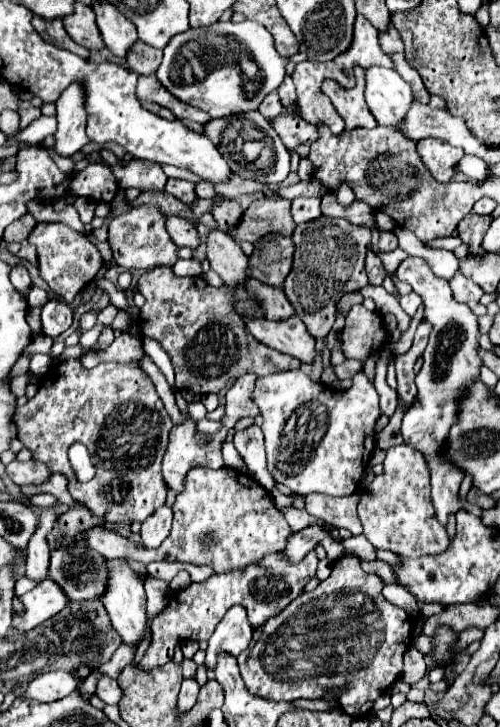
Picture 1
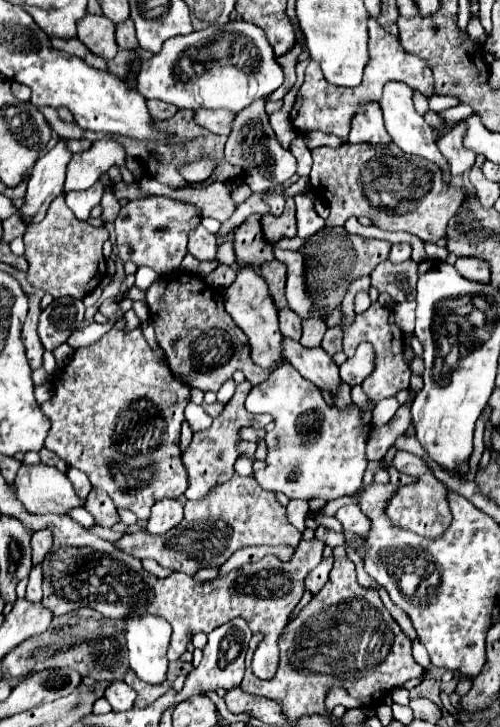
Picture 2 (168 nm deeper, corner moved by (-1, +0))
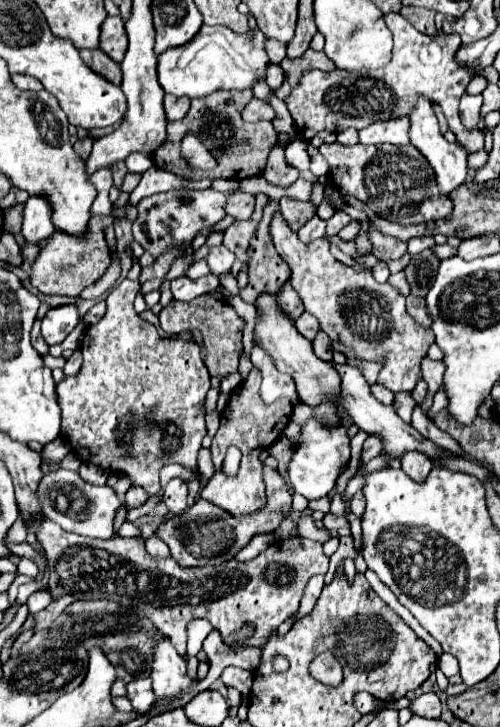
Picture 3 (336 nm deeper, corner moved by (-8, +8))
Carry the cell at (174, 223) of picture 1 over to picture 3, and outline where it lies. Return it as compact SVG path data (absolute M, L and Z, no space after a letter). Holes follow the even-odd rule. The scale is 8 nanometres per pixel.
M224 245L210 247L208 257L206 257L206 261L208 261L208 265L210 265L210 271L212 271L216 277L218 277L220 273L224 273L224 271L230 271L234 259L236 259L234 253L232 253L230 249L226 249Z

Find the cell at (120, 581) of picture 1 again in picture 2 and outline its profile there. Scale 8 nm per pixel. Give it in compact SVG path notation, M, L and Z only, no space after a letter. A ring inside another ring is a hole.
M141 615L141 619L125 619L125 637L129 647L131 669L139 679L159 685L167 679L167 645L171 625L161 617Z

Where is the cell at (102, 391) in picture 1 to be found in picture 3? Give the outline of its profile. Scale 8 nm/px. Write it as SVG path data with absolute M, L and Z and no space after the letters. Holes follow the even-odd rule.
M124 279L106 297L106 315L88 327L80 351L84 357L82 369L74 377L64 377L58 383L58 405L62 407L60 435L68 441L72 451L84 463L98 465L110 473L124 473L132 485L140 485L148 497L160 491L160 469L178 463L186 469L198 471L196 455L206 435L204 425L204 397L210 389L210 375L202 363L200 347L196 341L164 339L158 335L156 325L142 321L132 303L142 281Z

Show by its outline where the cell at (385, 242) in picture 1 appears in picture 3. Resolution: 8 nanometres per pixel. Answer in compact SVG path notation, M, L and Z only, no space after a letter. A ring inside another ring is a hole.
M412 237L412 239L408 239L408 253L410 255L418 255L430 247L434 247L434 237Z

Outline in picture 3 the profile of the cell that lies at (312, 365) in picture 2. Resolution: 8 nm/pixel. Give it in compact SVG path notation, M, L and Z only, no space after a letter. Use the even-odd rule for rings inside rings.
M332 363L332 367L338 371L338 375L340 375L340 379L342 379L342 383L340 383L340 393L338 393L338 405L352 417L352 421L360 427L360 429L364 429L366 433L378 433L378 435L382 435L382 439L384 439L384 443L386 443L386 453L390 453L392 455L392 459L400 459L404 453L408 453L408 451L422 451L422 453L426 453L428 457L434 457L436 455L436 451L438 451L438 447L432 443L432 441L428 441L428 439L424 439L412 425L408 425L408 423L404 423L396 413L394 413L394 409L392 407L386 407L386 405L382 405L382 403L378 403L374 397L372 397L372 393L370 393L370 385L366 383L366 379L362 377L362 373L356 369L356 367L350 367L350 365L340 365L340 363Z

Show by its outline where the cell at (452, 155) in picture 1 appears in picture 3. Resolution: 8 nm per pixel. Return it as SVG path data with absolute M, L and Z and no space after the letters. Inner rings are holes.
M462 95L460 99L460 119L468 131L478 129L480 105L482 105L482 95Z

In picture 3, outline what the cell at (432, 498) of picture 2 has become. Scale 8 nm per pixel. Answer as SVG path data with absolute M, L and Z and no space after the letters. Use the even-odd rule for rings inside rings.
M410 451L402 457L402 471L406 471L406 475L410 475L414 481L424 481L430 469L432 469L430 459L420 451Z

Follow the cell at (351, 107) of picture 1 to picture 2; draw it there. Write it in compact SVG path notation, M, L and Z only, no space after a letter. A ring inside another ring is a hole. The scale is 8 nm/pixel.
M367 103L359 109L351 123L349 133L351 143L371 143L371 145L387 145L391 137L383 125L383 111L377 103Z

